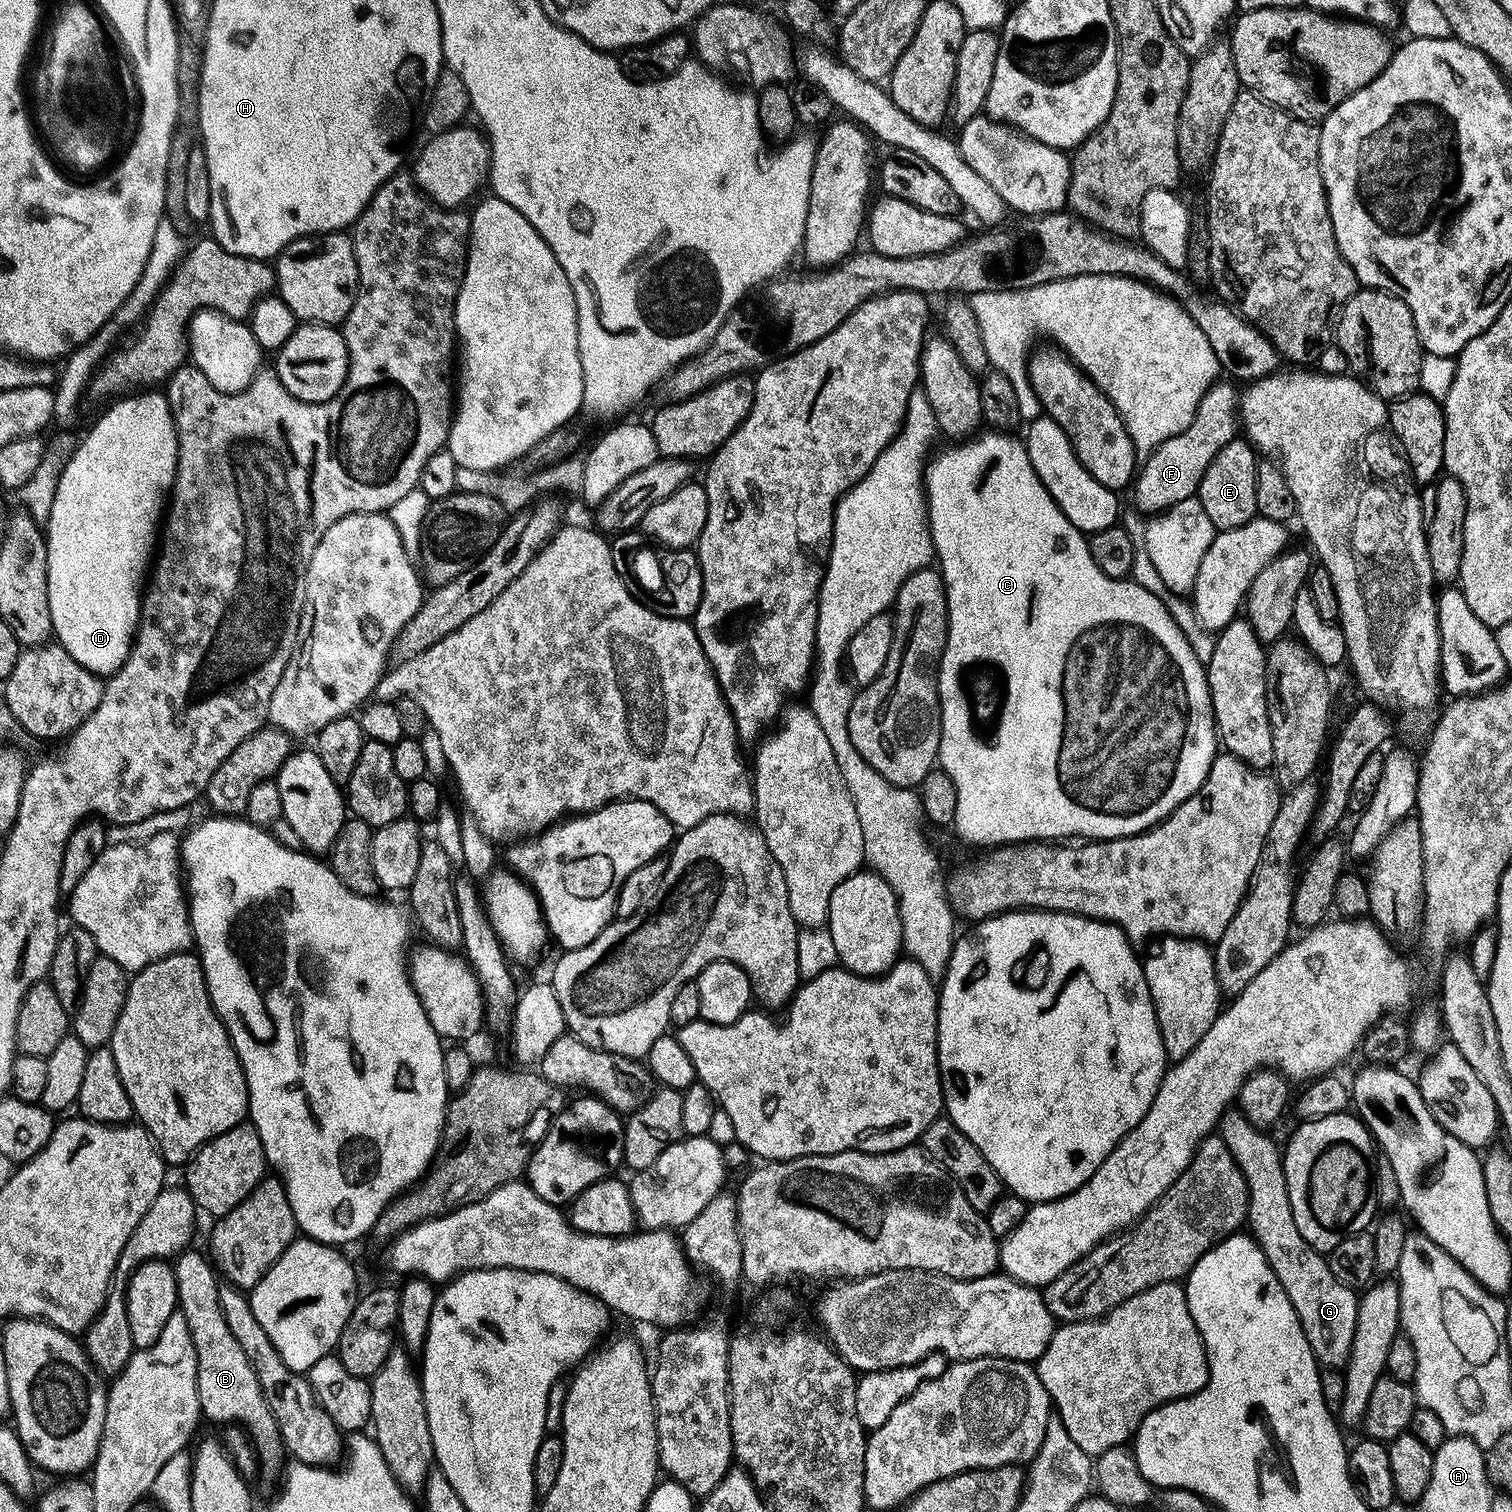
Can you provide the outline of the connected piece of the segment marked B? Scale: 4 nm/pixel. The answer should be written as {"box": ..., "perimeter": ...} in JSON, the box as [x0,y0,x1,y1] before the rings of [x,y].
{"box":[174,1251,272,1426],"perimeter":[[[192,1251],[179,1253],[174,1271],[178,1308],[190,1326],[196,1351],[196,1389],[200,1395],[200,1411],[205,1417],[217,1416],[224,1426],[243,1422],[248,1415],[252,1415],[257,1421],[268,1420],[268,1415],[272,1412],[270,1409],[264,1412],[268,1404],[264,1401],[264,1391],[260,1389],[254,1366],[250,1358],[246,1358],[246,1350],[238,1346],[238,1338],[230,1334],[230,1326],[226,1324],[226,1314],[220,1301],[221,1285],[216,1284],[218,1273],[205,1255],[203,1257]]]}

